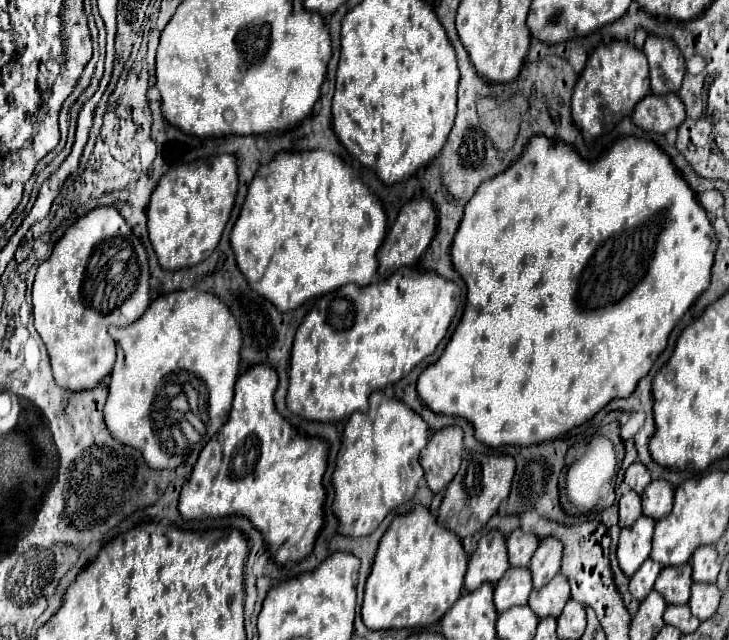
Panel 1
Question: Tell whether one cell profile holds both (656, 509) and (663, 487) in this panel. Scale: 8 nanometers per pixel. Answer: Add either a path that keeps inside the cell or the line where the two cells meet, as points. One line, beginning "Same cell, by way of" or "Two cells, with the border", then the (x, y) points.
Same cell, by way of (660, 508)

